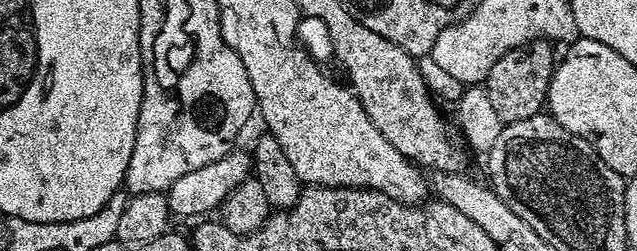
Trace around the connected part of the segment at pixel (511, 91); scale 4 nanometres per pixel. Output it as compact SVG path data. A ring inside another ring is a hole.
M538 39L526 46L512 49L488 71L483 86L492 108L505 125L529 119L542 112L548 100L550 79L557 62L552 49L550 42Z

